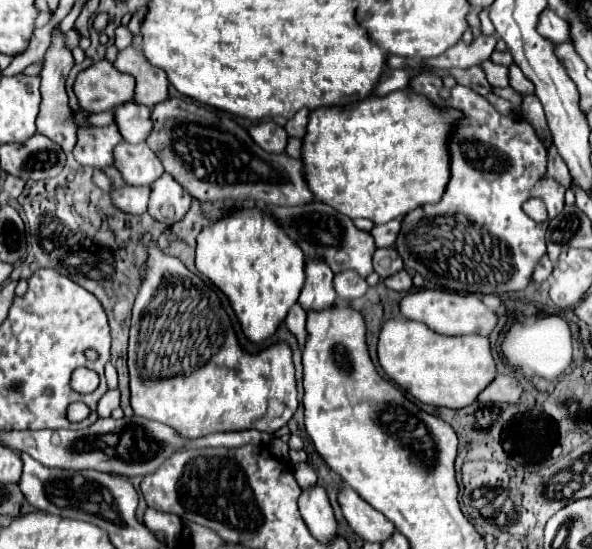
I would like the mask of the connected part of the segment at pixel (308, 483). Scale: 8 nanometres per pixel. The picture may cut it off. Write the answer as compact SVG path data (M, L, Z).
M307 462L295 464L295 466L293 466L293 474L295 474L297 484L299 484L303 490L313 488L313 486L317 484L317 474L315 474L315 470L313 470Z

